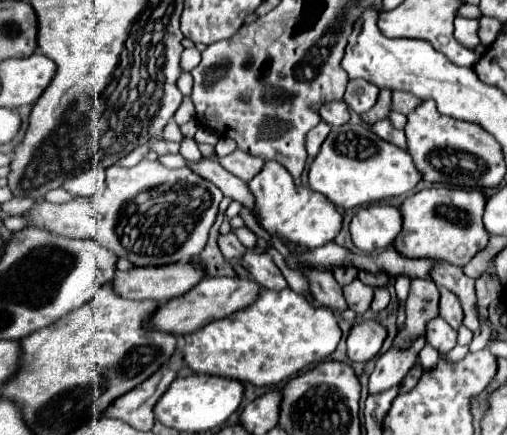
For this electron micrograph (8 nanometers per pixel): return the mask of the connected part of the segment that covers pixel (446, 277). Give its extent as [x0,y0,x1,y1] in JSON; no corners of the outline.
[431,263,479,333]

